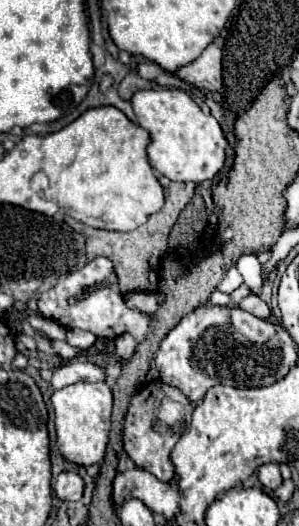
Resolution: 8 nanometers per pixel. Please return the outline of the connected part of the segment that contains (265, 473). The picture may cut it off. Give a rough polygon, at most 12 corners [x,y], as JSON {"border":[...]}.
{"border":[[262,464],[258,478],[262,486],[276,490],[282,484],[278,464]]}

